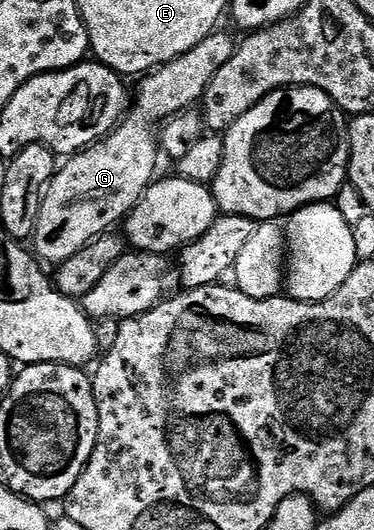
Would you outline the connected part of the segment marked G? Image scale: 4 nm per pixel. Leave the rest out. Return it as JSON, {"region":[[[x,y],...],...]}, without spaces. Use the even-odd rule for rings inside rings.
{"region":[[[214,31],[210,37],[203,39],[199,47],[191,47],[181,57],[169,61],[140,78],[141,86],[135,89],[135,100],[131,108],[126,112],[122,122],[107,137],[90,145],[89,148],[73,154],[58,168],[57,173],[51,179],[51,183],[45,189],[41,199],[41,210],[39,211],[39,223],[35,227],[31,238],[31,249],[42,262],[50,261],[53,267],[61,264],[62,261],[71,259],[75,251],[83,251],[91,239],[95,239],[101,233],[110,232],[116,223],[124,222],[129,212],[137,206],[141,196],[146,189],[153,184],[157,169],[157,153],[159,155],[159,133],[153,130],[153,125],[160,126],[196,106],[204,98],[205,88],[215,79],[215,75],[231,59],[235,48],[235,40],[229,33]]]}

